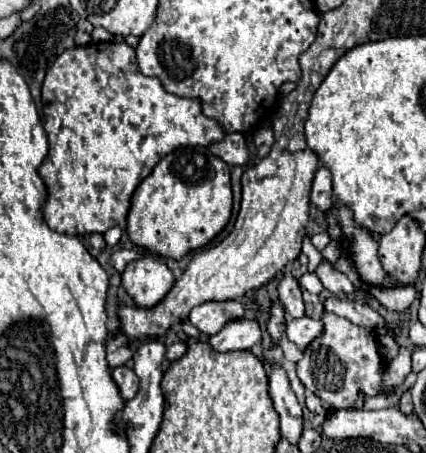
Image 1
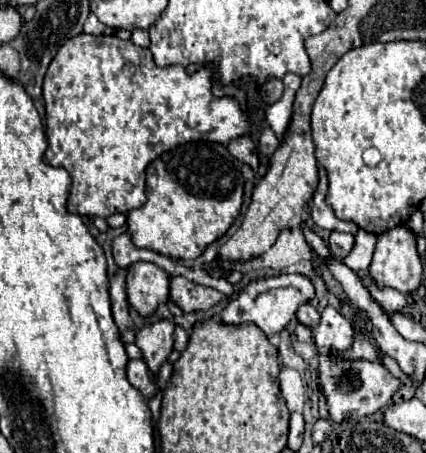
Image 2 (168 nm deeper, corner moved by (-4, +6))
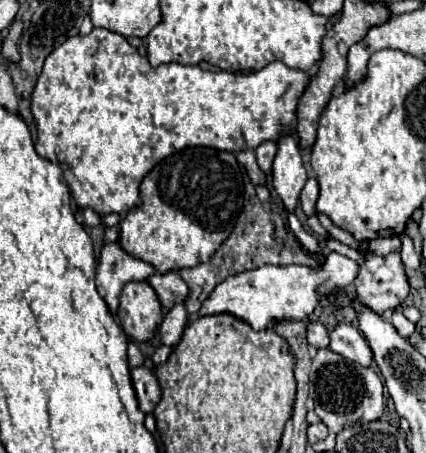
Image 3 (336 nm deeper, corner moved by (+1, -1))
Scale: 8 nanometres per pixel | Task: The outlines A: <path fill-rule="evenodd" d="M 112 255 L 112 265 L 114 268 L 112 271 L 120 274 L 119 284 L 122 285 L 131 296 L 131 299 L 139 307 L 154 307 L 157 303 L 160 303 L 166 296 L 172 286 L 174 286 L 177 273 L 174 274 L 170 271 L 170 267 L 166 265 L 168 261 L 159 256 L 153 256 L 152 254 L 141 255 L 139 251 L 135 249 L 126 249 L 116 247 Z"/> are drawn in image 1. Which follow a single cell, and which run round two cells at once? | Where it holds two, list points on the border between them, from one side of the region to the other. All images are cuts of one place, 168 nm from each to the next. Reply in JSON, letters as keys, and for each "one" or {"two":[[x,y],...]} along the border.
{"A":{"two":[[142,255],[132,260],[120,275]]}}

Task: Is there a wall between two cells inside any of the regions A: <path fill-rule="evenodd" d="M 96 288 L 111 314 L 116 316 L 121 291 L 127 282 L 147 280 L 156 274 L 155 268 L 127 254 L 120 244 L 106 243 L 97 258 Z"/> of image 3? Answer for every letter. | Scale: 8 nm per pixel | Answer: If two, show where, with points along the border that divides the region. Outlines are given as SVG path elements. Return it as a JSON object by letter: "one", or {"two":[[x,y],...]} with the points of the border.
{"A":"one"}

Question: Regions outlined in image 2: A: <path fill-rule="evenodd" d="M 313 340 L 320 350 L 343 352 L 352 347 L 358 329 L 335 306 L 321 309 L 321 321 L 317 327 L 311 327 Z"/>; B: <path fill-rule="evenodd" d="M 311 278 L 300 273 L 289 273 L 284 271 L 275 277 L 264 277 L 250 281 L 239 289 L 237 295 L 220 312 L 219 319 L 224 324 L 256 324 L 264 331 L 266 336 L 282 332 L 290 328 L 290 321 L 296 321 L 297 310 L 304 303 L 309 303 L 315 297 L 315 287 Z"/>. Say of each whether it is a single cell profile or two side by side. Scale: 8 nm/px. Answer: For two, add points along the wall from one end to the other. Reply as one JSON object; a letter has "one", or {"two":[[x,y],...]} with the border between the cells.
{"A":"one","B":"one"}

